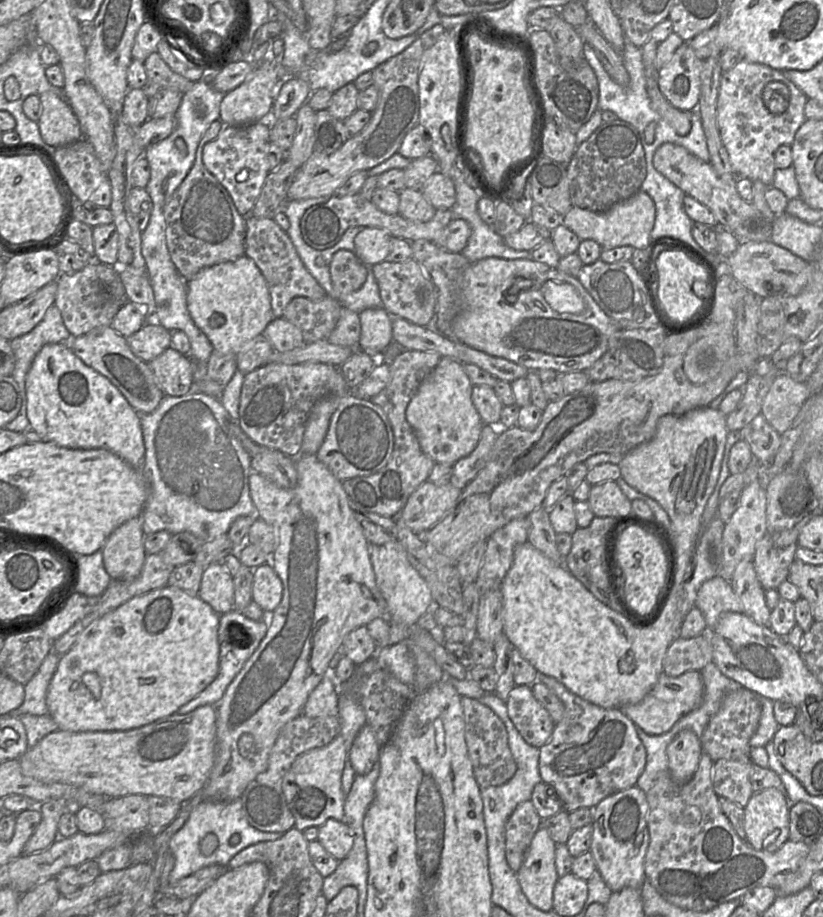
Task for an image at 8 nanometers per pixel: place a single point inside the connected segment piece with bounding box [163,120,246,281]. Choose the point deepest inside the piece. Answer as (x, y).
(203, 227)

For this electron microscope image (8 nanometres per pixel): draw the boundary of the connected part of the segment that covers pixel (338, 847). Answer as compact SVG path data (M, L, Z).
M331 818L318 828L317 840L333 858L341 861L353 846L353 832L345 822Z

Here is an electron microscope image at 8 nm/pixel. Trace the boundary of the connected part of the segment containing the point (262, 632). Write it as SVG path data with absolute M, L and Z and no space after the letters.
M234 609L224 615L221 615L218 628L219 672L217 677L199 695L197 695L184 706L180 707L177 711L177 714L185 715L197 709L198 707L205 705L216 706L225 694L228 686L242 670L245 663L257 650L261 641L266 636L268 628L269 627L265 621L251 620L242 612L236 611Z

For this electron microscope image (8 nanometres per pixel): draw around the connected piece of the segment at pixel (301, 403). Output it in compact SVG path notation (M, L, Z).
M268 363L245 376L241 389L238 424L253 442L283 452L290 457L301 453L305 425L317 400L333 390L333 375L339 367L326 363L302 364Z

